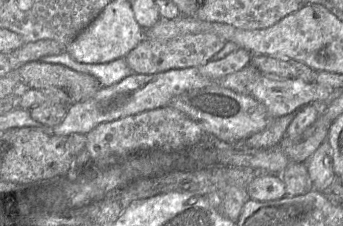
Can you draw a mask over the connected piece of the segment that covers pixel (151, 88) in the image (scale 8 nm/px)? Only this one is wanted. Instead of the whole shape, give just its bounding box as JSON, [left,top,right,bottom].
[52,65,264,138]

